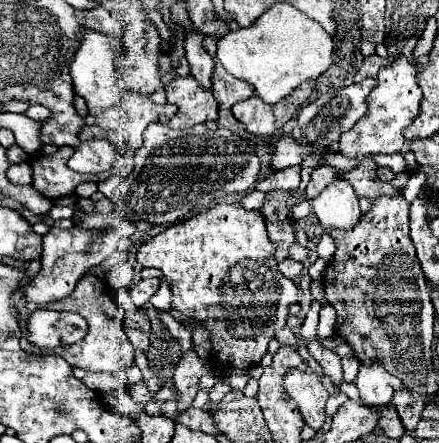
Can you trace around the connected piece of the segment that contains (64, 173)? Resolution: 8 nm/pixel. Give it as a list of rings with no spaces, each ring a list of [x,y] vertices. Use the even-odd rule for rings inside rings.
[[[59,147],[59,151],[51,157],[45,157],[45,155],[39,155],[37,159],[31,161],[31,167],[33,167],[33,187],[45,195],[47,199],[55,201],[55,199],[61,199],[61,197],[67,197],[67,195],[73,195],[75,193],[75,187],[83,181],[103,181],[103,179],[109,179],[113,175],[119,175],[123,169],[131,169],[131,155],[133,151],[125,151],[125,157],[119,157],[117,159],[117,165],[111,169],[111,171],[105,171],[105,173],[97,173],[97,175],[81,175],[81,173],[75,173],[67,167],[67,161],[69,157],[75,153],[75,147]]]

